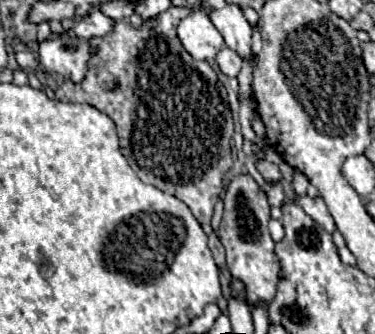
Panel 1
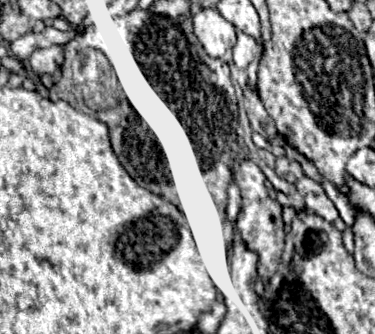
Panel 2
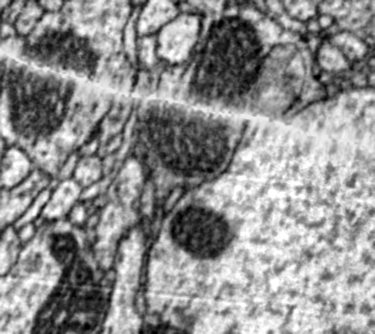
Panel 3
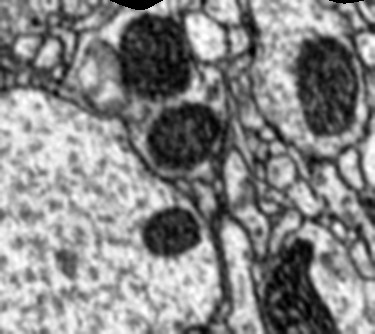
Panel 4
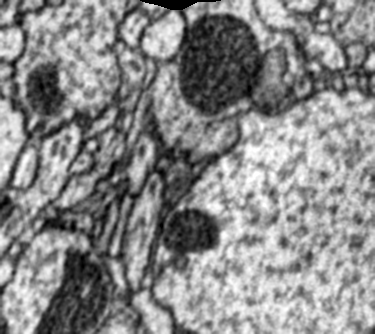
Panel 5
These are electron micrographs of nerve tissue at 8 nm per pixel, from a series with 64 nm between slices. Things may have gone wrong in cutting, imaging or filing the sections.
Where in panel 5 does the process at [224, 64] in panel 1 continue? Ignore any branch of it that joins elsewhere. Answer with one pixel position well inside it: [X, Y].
[131, 28]

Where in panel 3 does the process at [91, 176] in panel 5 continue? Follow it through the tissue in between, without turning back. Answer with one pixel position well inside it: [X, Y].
[65, 195]

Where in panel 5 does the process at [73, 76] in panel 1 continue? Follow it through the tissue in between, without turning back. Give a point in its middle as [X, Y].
[324, 48]

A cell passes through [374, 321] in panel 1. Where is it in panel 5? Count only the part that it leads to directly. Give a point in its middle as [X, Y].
[60, 295]

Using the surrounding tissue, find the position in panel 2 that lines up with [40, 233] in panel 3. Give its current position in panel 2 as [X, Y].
[335, 232]

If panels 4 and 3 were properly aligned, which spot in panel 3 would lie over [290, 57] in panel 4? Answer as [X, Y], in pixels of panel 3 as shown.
[91, 60]

